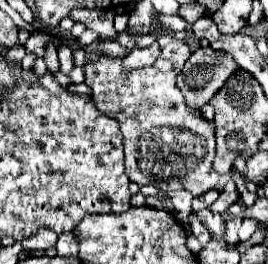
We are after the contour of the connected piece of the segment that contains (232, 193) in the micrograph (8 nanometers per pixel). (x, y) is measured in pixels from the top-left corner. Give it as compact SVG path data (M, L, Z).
M228 181L220 192L218 199L210 206L210 209L214 212L222 213L232 204L236 203L238 199L240 199L240 193L236 189L234 181Z

